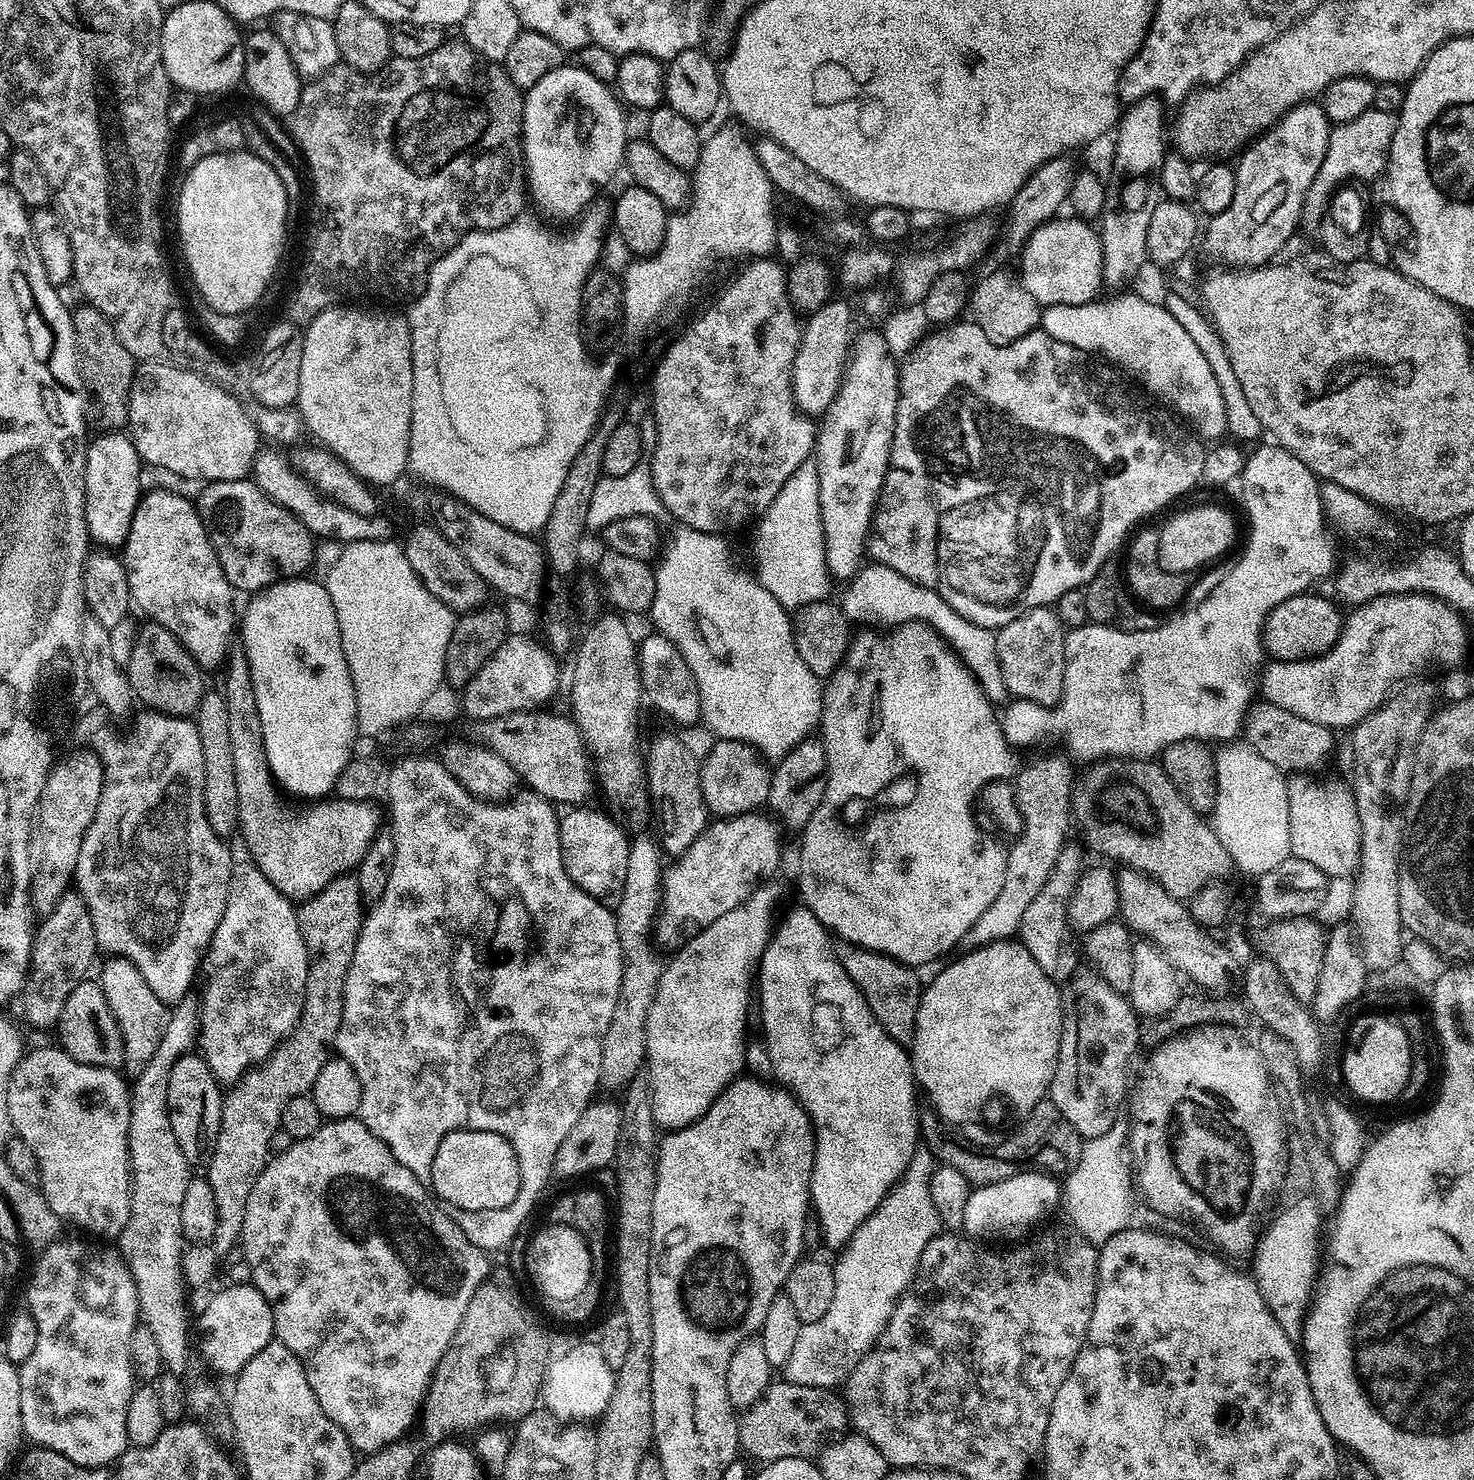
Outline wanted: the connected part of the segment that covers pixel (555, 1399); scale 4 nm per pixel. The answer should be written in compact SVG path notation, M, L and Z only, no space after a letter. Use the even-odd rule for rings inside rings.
M599 1343L576 1344L549 1363L544 1374L542 1404L565 1422L592 1422L604 1415L616 1390L617 1373L602 1356Z

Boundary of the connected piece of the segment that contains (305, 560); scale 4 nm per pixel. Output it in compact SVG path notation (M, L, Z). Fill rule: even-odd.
M251 479L218 480L207 485L208 488L198 499L198 511L205 530L208 531L210 542L214 546L214 554L232 583L237 593L259 594L285 581L294 581L303 577L304 572L312 564L316 556L316 544L312 532L294 518L294 514L278 506Z

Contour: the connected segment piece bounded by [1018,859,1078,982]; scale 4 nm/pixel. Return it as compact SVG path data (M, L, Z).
M1067 860L1057 865L1051 879L1038 894L1038 898L1030 902L1026 914L1022 914L1022 926L1018 933L1020 943L1026 946L1026 950L1030 950L1034 962L1042 966L1042 974L1046 974L1057 982L1067 981L1070 976L1070 972L1064 969L1068 964L1068 952L1064 949L1064 935L1070 932L1068 897L1072 895L1072 889L1076 887L1078 879L1078 867L1076 868L1074 861Z

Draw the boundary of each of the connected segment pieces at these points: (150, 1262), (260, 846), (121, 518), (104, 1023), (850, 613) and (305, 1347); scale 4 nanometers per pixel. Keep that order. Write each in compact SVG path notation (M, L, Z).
M188 996L171 1009L166 1032L153 1057L139 1069L138 1078L131 1083L128 1131L131 1214L116 1240L135 1280L141 1323L153 1331L165 1369L179 1376L185 1375L188 1366L188 1310L180 1275L181 1254L186 1244L181 1234L181 1210L186 1186L192 1179L192 1168L171 1129L166 1090L174 1062L195 1047L198 1037L199 1003Z
M236 651L227 657L226 667L223 669L225 672L222 691L226 702L226 714L230 718L230 751L234 754L234 774L238 778L238 810L242 833L244 832L244 844L252 855L249 856L251 863L260 868L262 874L266 874L268 881L280 893L293 902L303 902L321 892L334 878L351 873L356 865L362 862L370 842L381 827L380 816L372 809L371 803L350 802L339 798L317 803L320 805L300 812L297 816L292 812L282 812L275 798L278 790L272 779L272 771L268 769L258 714L258 698L254 698L254 678L250 674L247 655L243 651Z
M123 431L101 432L93 437L84 454L84 517L89 537L105 549L116 550L128 541L130 522L134 522L140 504L142 461L131 435Z
M85 978L78 986L74 986L70 998L66 998L66 1006L62 1006L58 1031L59 1047L78 1063L113 1070L125 1067L124 1039L120 1027L95 979Z
M875 562L865 563L858 575L847 585L848 590L842 599L844 617L853 625L859 624L896 624L908 626L919 622L938 635L959 657L960 663L975 677L979 688L992 702L1009 699L1006 682L1002 678L1002 666L996 653L996 632L983 629L966 621L946 603L936 592L935 587L914 583L910 578L890 570L890 566Z
M349 1118L346 1120L329 1120L321 1124L317 1132L310 1134L310 1138L297 1140L294 1146L290 1146L290 1150L286 1150L286 1154L272 1156L266 1167L262 1170L262 1174L258 1174L258 1182L254 1182L254 1190L250 1190L250 1199L246 1202L246 1222L242 1224L239 1245L244 1248L243 1263L252 1271L252 1276L250 1276L251 1283L255 1284L256 1289L264 1295L266 1302L270 1302L270 1310L274 1314L275 1339L288 1347L304 1363L306 1382L310 1382L310 1390L314 1390L314 1398L318 1398L318 1406L322 1406L322 1410L326 1414L326 1418L330 1418L330 1422L334 1422L344 1431L353 1449L360 1454L380 1452L387 1445L403 1441L407 1437L404 1435L408 1432L408 1416L414 1415L415 1412L417 1415L423 1409L424 1401L428 1395L429 1384L432 1383L432 1377L440 1364L440 1360L444 1356L444 1352L451 1345L451 1340L459 1328L460 1320L466 1314L470 1300L474 1298L475 1292L485 1285L490 1276L490 1263L488 1264L487 1258L484 1257L487 1256L485 1249L480 1248L476 1244L472 1244L470 1238L466 1238L464 1231L452 1221L451 1215L443 1207L440 1209L432 1201L432 1196L428 1191L429 1189L425 1185L418 1182L418 1178L414 1178L414 1174L410 1174L410 1170L406 1170L406 1166L402 1166L402 1162L398 1162L398 1158L394 1158L394 1154L389 1152L386 1146L386 1142L378 1139L358 1118Z

